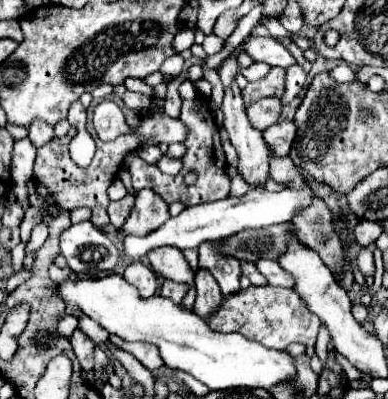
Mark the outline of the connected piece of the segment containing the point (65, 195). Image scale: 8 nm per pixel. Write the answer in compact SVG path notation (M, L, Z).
M94 99L88 107L88 123L86 123L86 129L90 131L90 135L94 137L96 141L96 155L94 155L94 161L90 163L90 167L78 167L72 159L70 159L70 153L68 153L68 143L72 141L72 137L76 135L76 127L72 127L64 137L54 137L50 143L38 147L38 153L36 153L36 163L34 163L34 179L44 185L48 189L48 193L54 197L56 205L64 211L72 211L76 207L88 207L92 209L92 223L96 227L104 225L104 223L110 223L108 221L108 213L106 213L106 207L110 203L108 199L108 185L114 181L114 175L120 171L120 165L122 161L126 159L128 153L134 153L138 147L142 145L160 145L158 141L150 141L150 139L142 139L134 133L130 135L122 135L118 137L116 141L112 143L106 143L102 141L94 127L92 127L92 113L94 113L94 107L98 105L98 101Z

